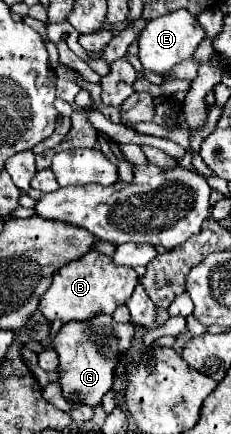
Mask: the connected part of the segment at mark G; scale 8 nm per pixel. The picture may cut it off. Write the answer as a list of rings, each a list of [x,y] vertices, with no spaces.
[[[99,314],[83,324],[63,324],[51,344],[51,348],[55,348],[59,354],[59,384],[63,388],[63,396],[73,400],[81,398],[81,402],[87,406],[97,406],[113,384],[113,368],[117,364],[117,356],[131,348],[133,332],[135,330],[131,324],[119,324],[107,314]]]

